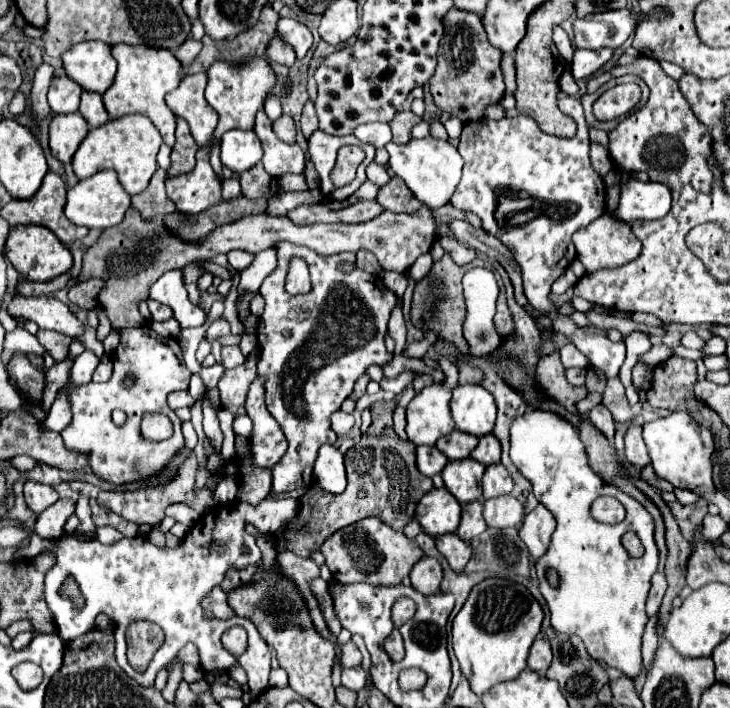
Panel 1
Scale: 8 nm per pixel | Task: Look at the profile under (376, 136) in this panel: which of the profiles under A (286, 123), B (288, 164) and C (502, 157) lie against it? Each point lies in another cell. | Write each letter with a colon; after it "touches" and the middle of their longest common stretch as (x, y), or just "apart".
A: apart
B: apart
C: apart

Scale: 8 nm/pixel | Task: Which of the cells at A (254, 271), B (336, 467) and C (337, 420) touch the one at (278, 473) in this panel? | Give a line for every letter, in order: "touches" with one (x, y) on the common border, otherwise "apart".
A: touches (272, 270)
B: touches (315, 459)
C: touches (331, 423)

